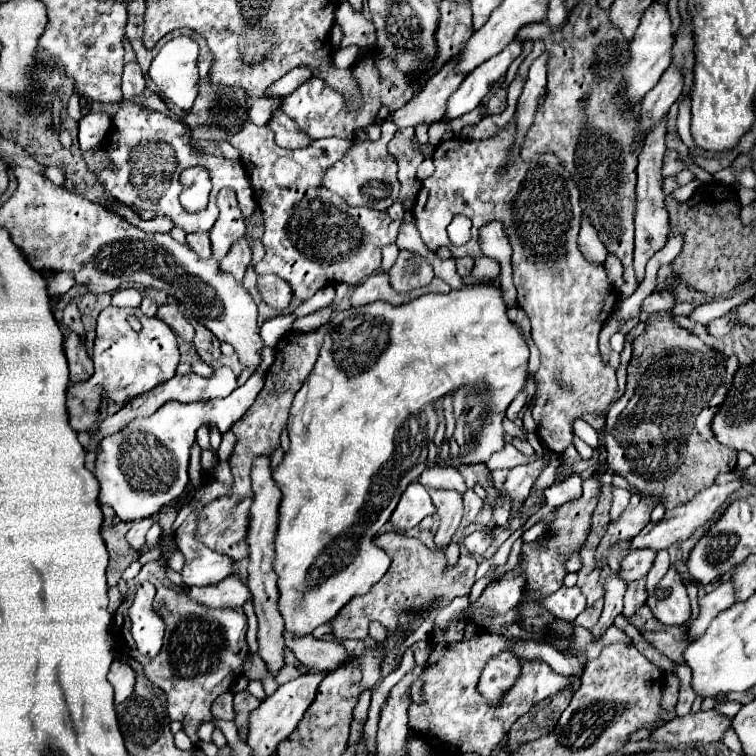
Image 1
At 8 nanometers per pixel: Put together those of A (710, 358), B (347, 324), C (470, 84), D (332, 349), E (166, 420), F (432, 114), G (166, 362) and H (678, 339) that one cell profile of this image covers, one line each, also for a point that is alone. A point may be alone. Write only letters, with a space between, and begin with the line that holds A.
A H
B D
C
E
F
G

